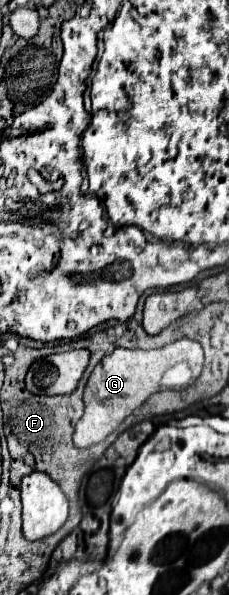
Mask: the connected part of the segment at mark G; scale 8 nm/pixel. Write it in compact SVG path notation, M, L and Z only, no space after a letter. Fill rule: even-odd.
M179 339L173 341L161 349L115 349L111 355L107 355L91 373L87 387L85 387L85 395L83 395L83 403L85 403L85 413L79 419L79 423L75 425L75 433L73 433L73 443L79 449L87 449L99 441L103 441L109 433L113 433L117 429L117 425L131 415L139 405L143 405L149 395L159 391L159 379L161 375L173 367L175 363L187 361L191 365L193 375L197 377L201 373L201 365L203 365L203 349L197 341L191 339Z

